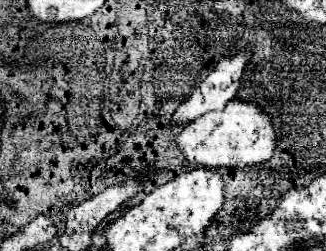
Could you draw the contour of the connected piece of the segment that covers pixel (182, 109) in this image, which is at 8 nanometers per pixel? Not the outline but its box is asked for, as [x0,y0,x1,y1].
[171,52,251,124]

